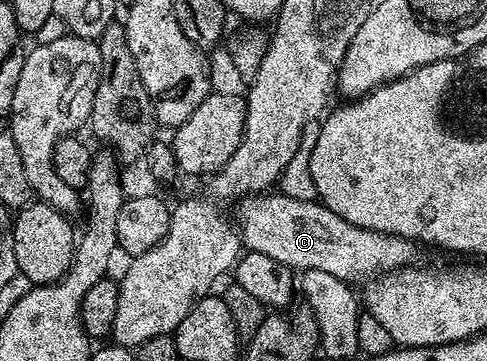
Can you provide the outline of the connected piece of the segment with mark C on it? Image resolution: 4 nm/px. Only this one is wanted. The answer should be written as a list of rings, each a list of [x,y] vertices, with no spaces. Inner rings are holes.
[[[277,192],[242,197],[236,206],[235,221],[248,252],[267,255],[294,271],[327,271],[335,275],[335,279],[343,279],[354,287],[364,286],[386,271],[414,264],[413,256],[418,246],[406,237],[390,237],[388,233],[360,229],[355,223],[347,223],[347,219],[339,219],[335,211],[316,199],[296,195],[284,197]]]

